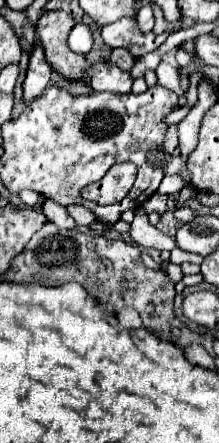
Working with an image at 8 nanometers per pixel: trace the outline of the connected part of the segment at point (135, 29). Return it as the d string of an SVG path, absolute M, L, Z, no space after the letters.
M121 18L121 20L101 28L101 38L105 40L105 44L109 44L111 48L121 48L121 46L131 48L131 54L135 58L159 48L170 34L167 32L159 34L159 36L155 36L153 32L141 34L141 30L133 18Z

